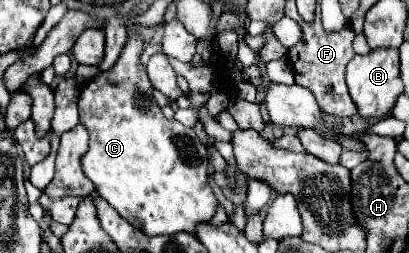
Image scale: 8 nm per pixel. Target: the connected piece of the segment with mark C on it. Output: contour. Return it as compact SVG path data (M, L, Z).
M127 24L127 30L129 30L129 40L127 40L127 44L123 46L121 56L119 56L119 60L115 62L115 66L109 68L109 72L99 72L93 80L89 80L89 82L81 88L81 94L79 94L79 118L81 118L81 124L83 124L83 126L87 128L87 132L89 132L89 150L83 154L81 166L83 166L85 176L97 186L97 192L99 192L125 220L129 220L133 226L141 228L147 236L159 236L159 234L171 236L171 234L181 232L181 230L193 234L193 232L195 232L195 226L197 226L199 222L209 222L209 220L213 218L213 214L215 214L215 208L217 208L217 198L215 198L215 194L211 192L211 188L209 188L209 184L207 184L207 150L205 150L205 146L199 142L199 138L193 134L191 128L183 126L181 122L177 122L177 120L173 120L173 118L169 120L169 118L163 116L159 104L157 104L155 98L153 98L153 86L151 86L149 76L147 76L147 70L145 70L145 66L141 64L143 38L141 38L141 34L137 32L137 24Z

